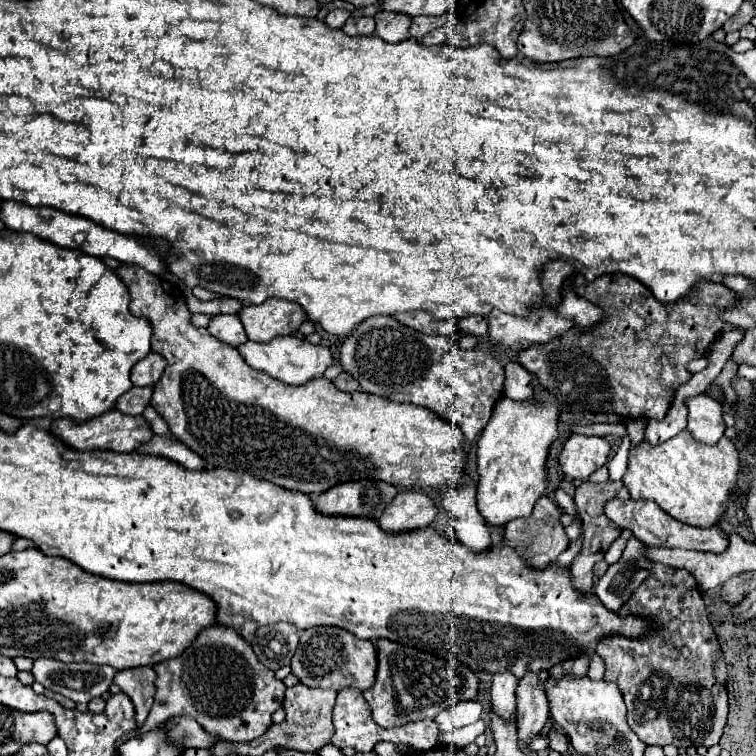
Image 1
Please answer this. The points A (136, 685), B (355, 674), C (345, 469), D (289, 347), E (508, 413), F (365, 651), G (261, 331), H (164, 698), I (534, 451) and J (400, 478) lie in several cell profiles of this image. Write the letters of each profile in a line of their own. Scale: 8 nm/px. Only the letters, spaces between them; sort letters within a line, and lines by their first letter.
A
B F
C J
D
E I
G
H

